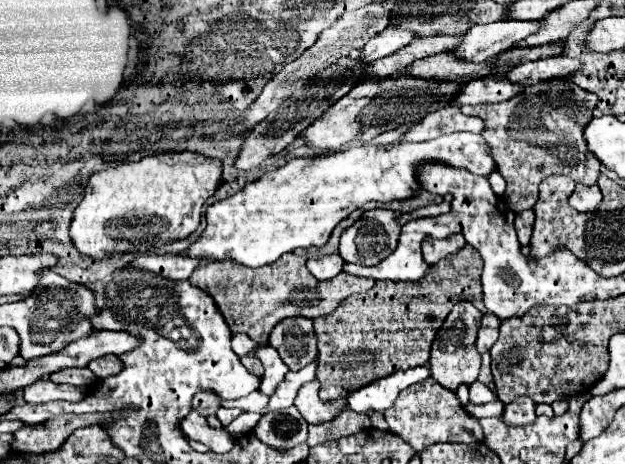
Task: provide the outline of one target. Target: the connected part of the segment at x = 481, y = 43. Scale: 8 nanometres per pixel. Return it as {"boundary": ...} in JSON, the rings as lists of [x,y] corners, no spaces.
{"boundary":[[[495,21],[487,25],[475,25],[463,35],[461,43],[447,53],[471,63],[483,63],[497,53],[523,43],[523,39],[535,33],[537,27],[537,21]]]}

